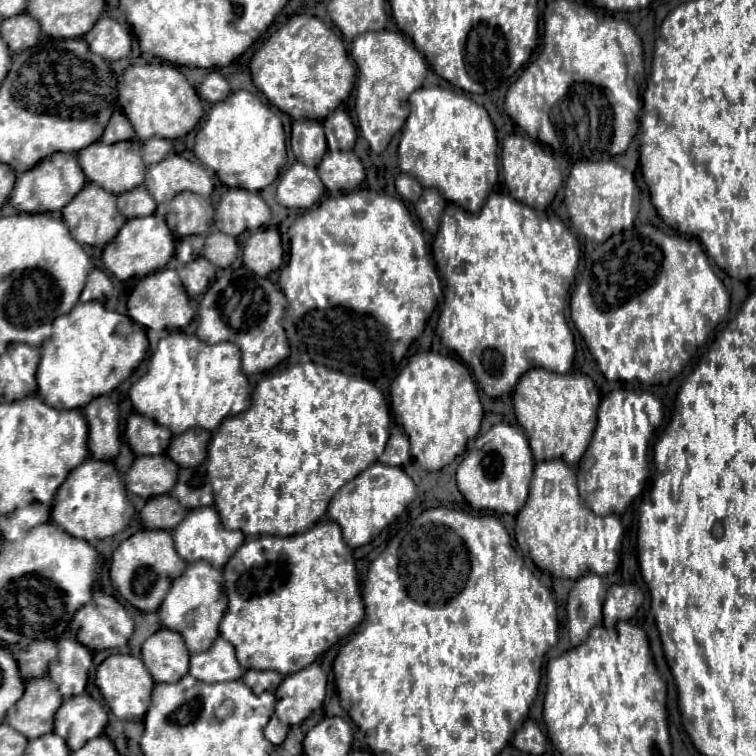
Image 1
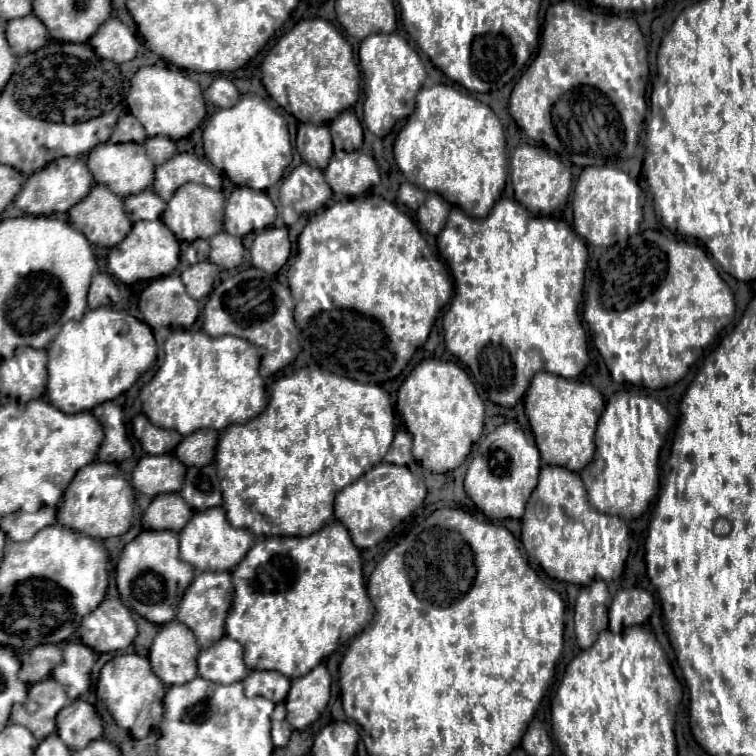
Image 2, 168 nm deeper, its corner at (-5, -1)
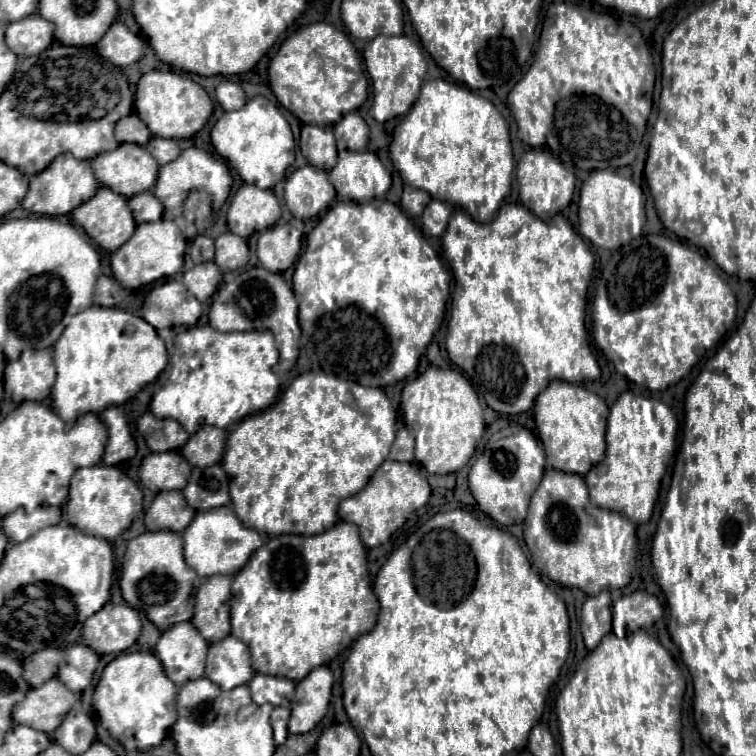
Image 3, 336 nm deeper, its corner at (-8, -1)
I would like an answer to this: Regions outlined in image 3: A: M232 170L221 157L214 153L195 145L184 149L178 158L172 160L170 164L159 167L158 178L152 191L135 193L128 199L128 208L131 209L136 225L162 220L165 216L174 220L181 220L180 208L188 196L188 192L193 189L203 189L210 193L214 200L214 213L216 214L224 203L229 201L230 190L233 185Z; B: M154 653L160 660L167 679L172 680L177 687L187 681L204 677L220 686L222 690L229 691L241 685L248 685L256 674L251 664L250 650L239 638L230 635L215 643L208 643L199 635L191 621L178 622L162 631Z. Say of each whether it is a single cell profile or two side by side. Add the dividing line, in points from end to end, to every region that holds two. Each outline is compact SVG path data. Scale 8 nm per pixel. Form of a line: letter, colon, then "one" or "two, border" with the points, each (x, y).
A: two, border (153, 190), (154, 195), (162, 204), (165, 215)
B: two, border (210, 643), (207, 648), (204, 676)

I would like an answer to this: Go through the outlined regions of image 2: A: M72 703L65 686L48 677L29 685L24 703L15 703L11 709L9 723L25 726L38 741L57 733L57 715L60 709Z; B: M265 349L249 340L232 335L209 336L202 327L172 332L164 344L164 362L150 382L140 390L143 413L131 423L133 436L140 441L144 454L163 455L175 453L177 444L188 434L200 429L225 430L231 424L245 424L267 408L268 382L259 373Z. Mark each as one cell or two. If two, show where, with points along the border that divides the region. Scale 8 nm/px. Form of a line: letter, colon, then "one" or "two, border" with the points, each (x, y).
A: one
B: two, border (143, 412), (159, 427), (175, 430), (182, 437)

